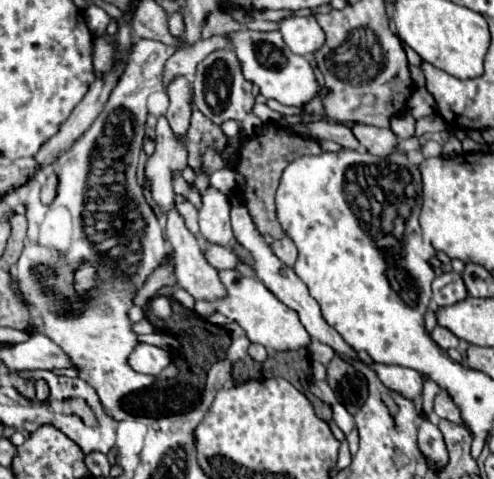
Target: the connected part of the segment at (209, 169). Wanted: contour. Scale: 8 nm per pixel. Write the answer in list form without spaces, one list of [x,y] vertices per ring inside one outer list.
[[[206,150],[204,152],[204,160],[202,160],[202,172],[204,174],[212,174],[216,170],[222,170],[226,166],[226,162],[222,160],[222,156],[216,150]]]

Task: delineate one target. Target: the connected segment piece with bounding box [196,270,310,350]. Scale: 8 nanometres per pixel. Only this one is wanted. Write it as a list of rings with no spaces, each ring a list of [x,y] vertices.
[[[220,270],[218,278],[226,286],[226,296],[218,300],[196,302],[196,312],[202,318],[208,318],[210,314],[220,312],[226,318],[238,322],[250,342],[262,344],[264,348],[272,348],[272,350],[298,350],[310,344],[310,336],[302,326],[298,314],[288,306],[284,306],[260,280],[246,278],[238,270]]]

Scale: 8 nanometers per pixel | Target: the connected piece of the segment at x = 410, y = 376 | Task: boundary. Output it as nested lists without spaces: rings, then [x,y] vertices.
[[[374,364],[372,366],[378,374],[378,378],[384,382],[386,388],[404,394],[406,398],[416,398],[422,392],[422,376],[406,366],[386,366],[386,364]]]

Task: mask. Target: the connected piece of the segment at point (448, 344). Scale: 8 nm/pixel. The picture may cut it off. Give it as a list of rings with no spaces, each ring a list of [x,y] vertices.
[[[436,326],[434,330],[432,330],[432,338],[444,348],[444,350],[448,350],[448,348],[456,348],[458,346],[458,338],[448,330],[448,328],[444,328],[444,326]]]

